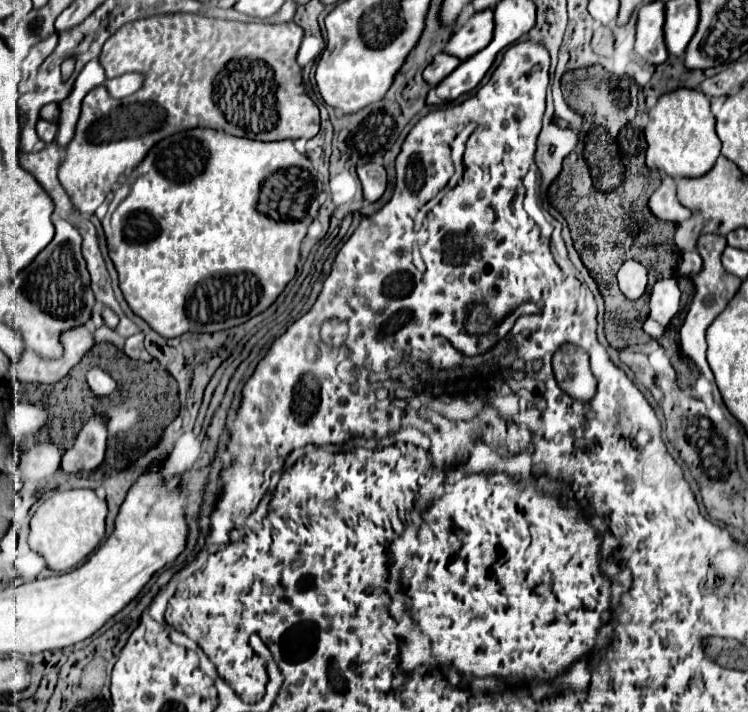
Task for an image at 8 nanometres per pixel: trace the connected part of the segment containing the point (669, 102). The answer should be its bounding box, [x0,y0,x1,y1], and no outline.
[645,88,721,178]

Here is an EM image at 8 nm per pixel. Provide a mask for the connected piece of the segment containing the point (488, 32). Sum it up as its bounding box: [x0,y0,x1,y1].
[447,10,493,60]

